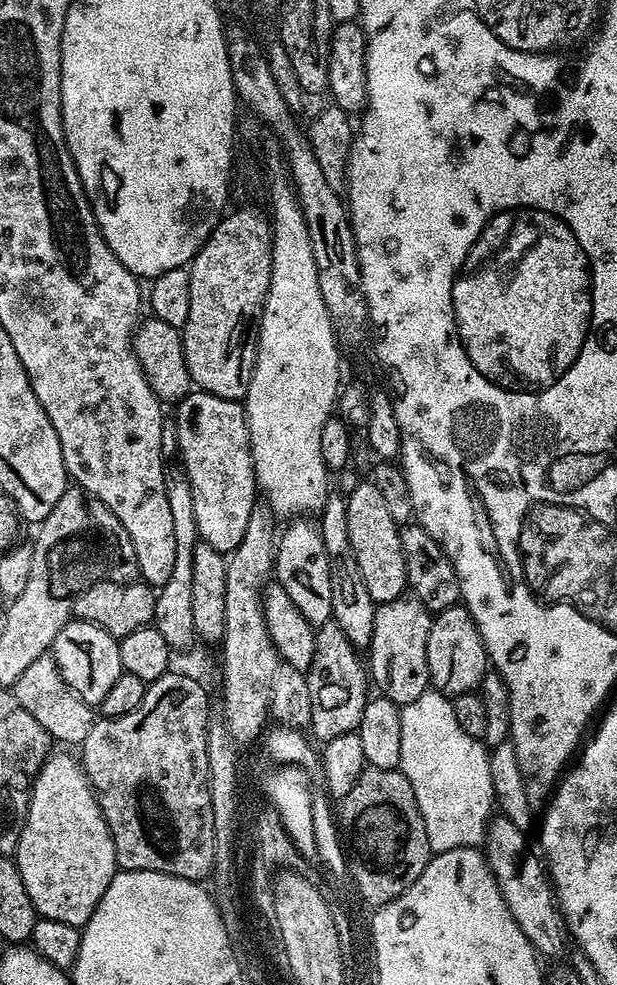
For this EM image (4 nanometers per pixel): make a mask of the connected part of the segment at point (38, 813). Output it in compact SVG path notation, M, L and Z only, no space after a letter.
M66 753L49 755L32 781L28 813L14 863L20 872L26 894L43 918L70 922L83 929L94 914L106 886L116 877L116 847L108 823L88 782L84 765Z

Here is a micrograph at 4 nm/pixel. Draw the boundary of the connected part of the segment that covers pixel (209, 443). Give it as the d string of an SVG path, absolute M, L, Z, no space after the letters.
M193 390L175 408L176 446L193 490L197 534L214 550L231 554L242 542L250 514L258 505L256 471L243 403Z

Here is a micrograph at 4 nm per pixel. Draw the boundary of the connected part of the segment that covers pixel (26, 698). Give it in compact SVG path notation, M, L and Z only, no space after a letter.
M51 651L44 652L42 658L38 658L31 663L18 678L18 682L11 685L10 691L16 695L18 702L22 702L22 707L42 725L42 730L46 730L53 741L61 740L64 744L76 744L76 746L80 746L83 745L86 734L90 734L94 723L93 705L84 701L62 678L62 674L58 670L58 662L52 656Z

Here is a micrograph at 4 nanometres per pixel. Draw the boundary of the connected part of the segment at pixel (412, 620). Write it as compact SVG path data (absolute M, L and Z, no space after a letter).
M405 594L385 604L377 604L375 610L372 643L370 651L367 653L369 656L366 656L366 664L370 669L370 680L375 687L376 684L380 687L377 689L386 699L403 706L414 702L414 698L418 698L418 694L429 691L430 688L430 666L426 658L426 646L432 629L433 613L415 594Z

